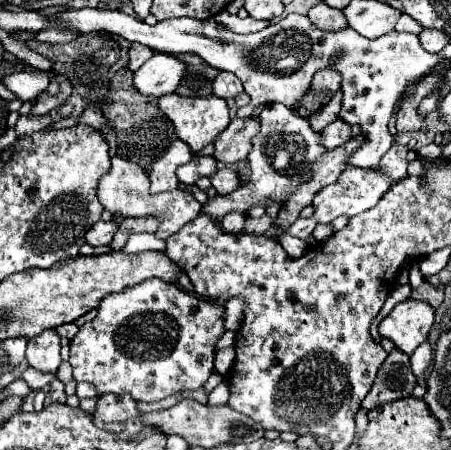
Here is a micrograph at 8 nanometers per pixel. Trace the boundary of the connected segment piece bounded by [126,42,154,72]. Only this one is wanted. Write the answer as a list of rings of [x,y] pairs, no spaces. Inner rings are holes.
[[[132,42],[130,50],[128,50],[128,64],[126,64],[126,68],[132,70],[132,72],[138,70],[152,54],[154,54],[154,50],[150,50],[148,46],[138,44],[138,42]]]

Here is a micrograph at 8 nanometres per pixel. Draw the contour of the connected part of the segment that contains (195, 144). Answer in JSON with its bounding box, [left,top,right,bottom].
[158,92,230,152]

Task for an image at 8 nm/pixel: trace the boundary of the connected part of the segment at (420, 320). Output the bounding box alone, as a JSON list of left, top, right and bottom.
[378,300,434,356]

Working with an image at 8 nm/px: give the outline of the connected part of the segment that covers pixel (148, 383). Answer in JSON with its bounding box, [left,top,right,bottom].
[70,278,224,402]

